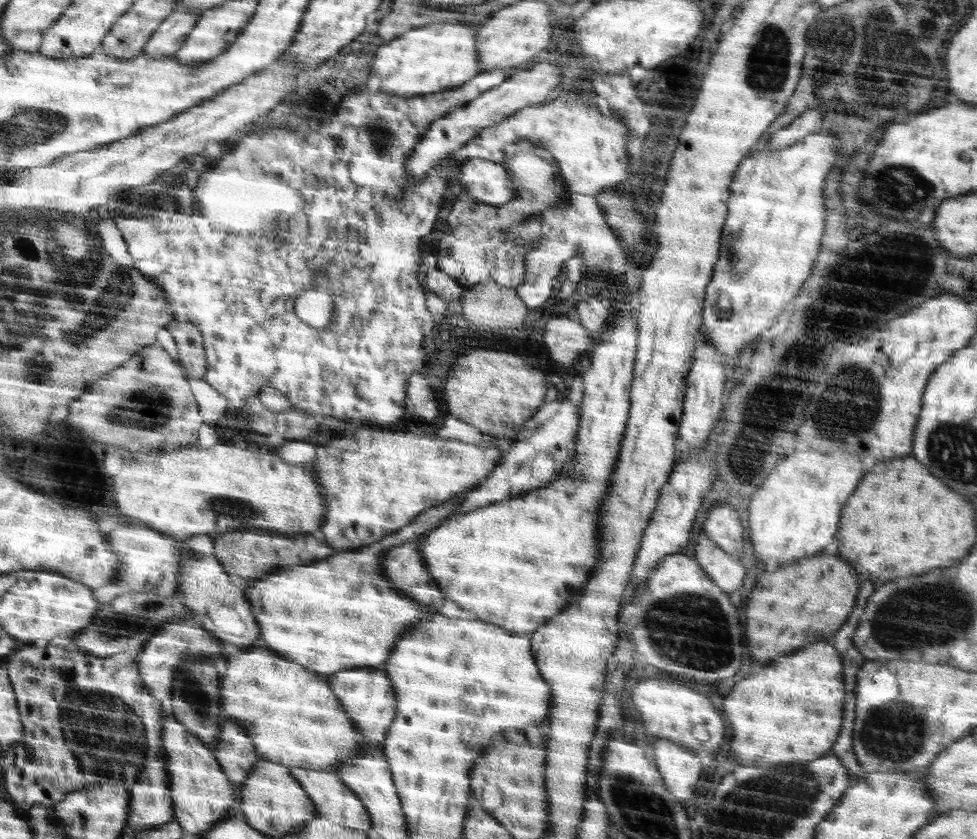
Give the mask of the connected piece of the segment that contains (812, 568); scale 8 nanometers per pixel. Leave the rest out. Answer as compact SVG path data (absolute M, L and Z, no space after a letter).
M834 554L804 556L796 564L778 566L760 572L760 580L748 594L744 610L746 640L750 642L750 658L756 664L768 664L808 644L832 638L844 626L856 604L858 576Z

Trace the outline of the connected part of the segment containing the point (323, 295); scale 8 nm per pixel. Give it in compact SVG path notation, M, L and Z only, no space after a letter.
M322 274L322 284L318 288L312 288L298 300L298 316L306 320L306 324L314 324L314 328L326 328L328 318L332 318L332 292L330 292L330 280Z

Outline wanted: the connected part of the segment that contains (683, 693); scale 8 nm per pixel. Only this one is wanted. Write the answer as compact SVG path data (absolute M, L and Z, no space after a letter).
M642 679L635 683L629 697L642 717L642 724L648 735L671 740L699 756L706 754L710 758L716 756L716 752L720 750L720 742L726 740L728 728L712 702L686 686L664 680Z

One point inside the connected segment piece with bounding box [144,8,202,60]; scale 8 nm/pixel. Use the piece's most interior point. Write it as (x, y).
(169, 39)

